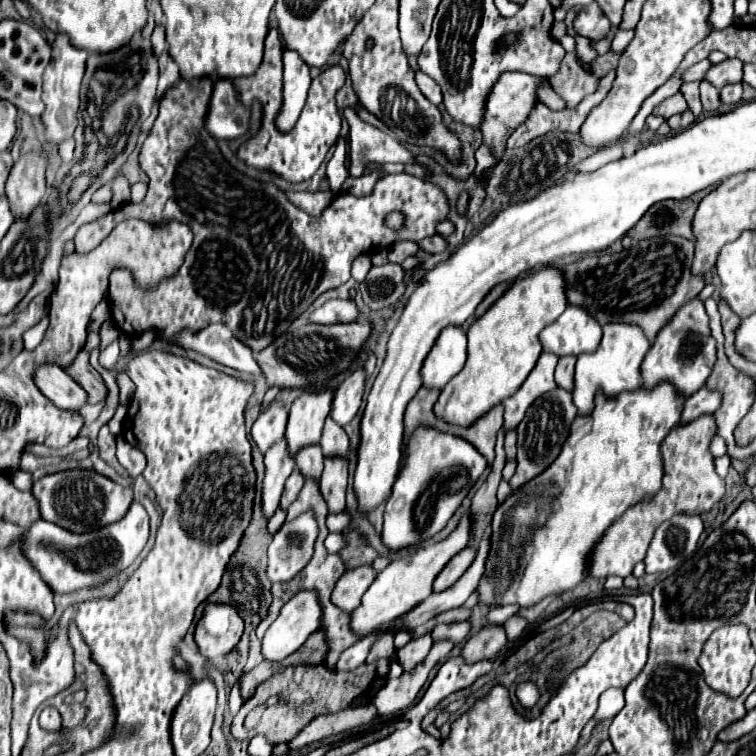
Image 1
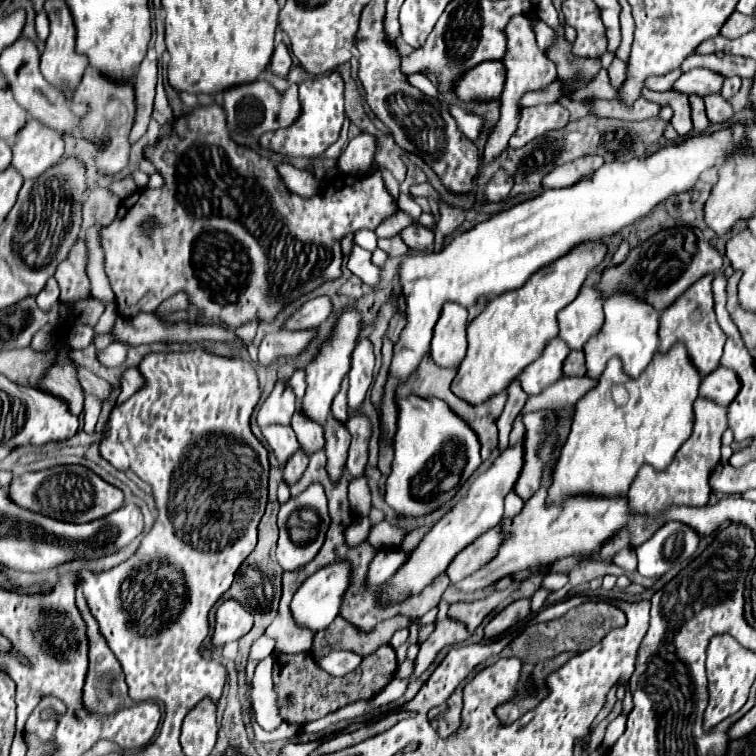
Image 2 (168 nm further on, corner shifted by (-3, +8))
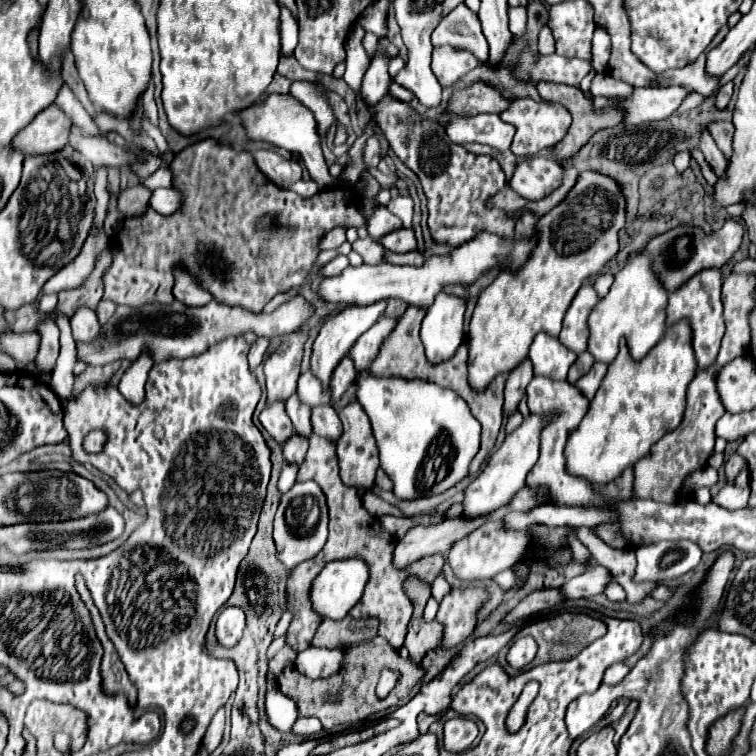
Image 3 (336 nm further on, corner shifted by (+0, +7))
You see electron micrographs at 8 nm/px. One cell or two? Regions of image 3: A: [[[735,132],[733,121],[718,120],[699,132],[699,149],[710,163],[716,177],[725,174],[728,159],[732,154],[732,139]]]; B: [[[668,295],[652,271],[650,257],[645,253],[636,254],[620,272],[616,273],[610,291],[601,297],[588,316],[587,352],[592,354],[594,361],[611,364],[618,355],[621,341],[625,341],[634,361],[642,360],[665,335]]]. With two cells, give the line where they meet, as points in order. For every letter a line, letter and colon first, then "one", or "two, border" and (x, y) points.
A: two, border (707, 129), (717, 147), (727, 159)
B: one

